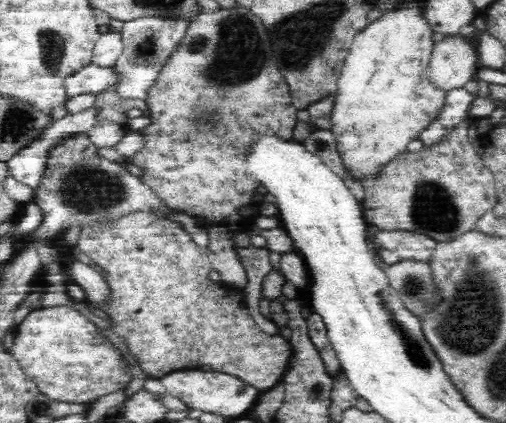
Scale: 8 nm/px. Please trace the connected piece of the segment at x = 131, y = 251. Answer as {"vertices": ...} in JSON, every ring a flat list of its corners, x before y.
{"vertices":[[133,213,111,225,81,229,76,247,106,273,104,277,111,284,113,303,111,309,103,310,112,321,113,331,125,338,131,353,148,377,161,379,167,373,200,370,203,365,209,365,214,371,239,377,261,393,283,383,293,358,288,339,280,333,264,335,247,313,241,293,207,278,212,270,208,249,195,243,193,235,177,221,149,213]]}

